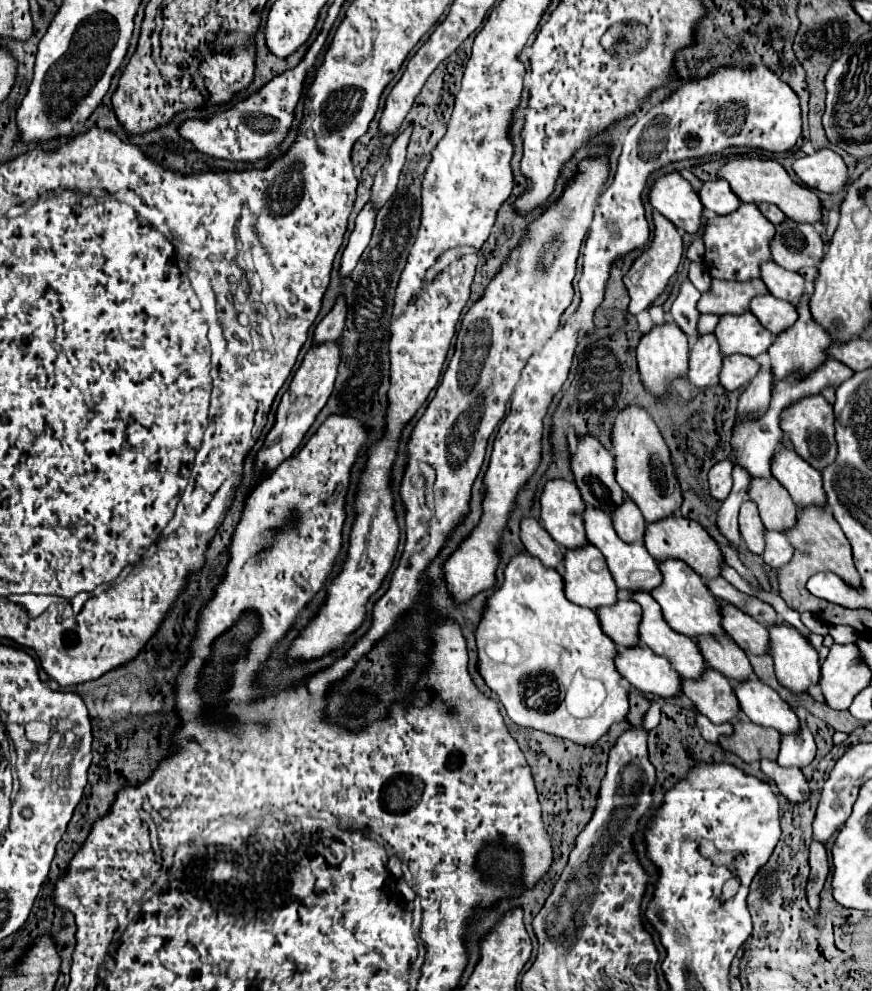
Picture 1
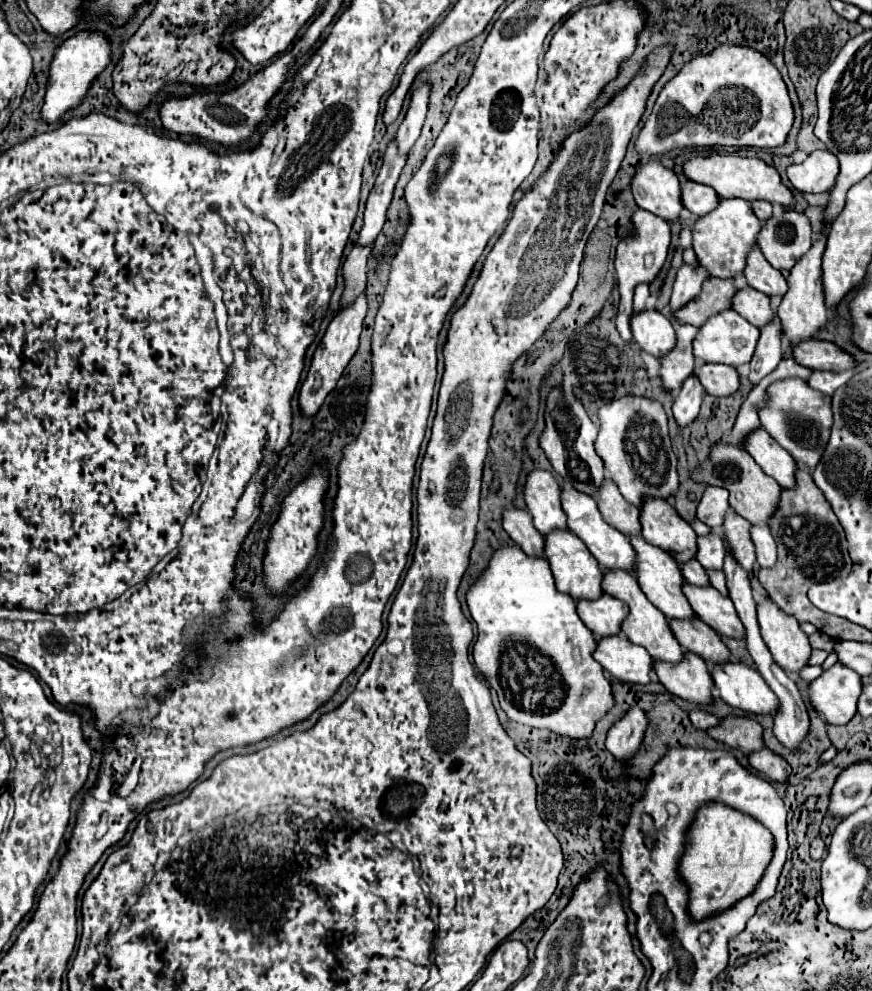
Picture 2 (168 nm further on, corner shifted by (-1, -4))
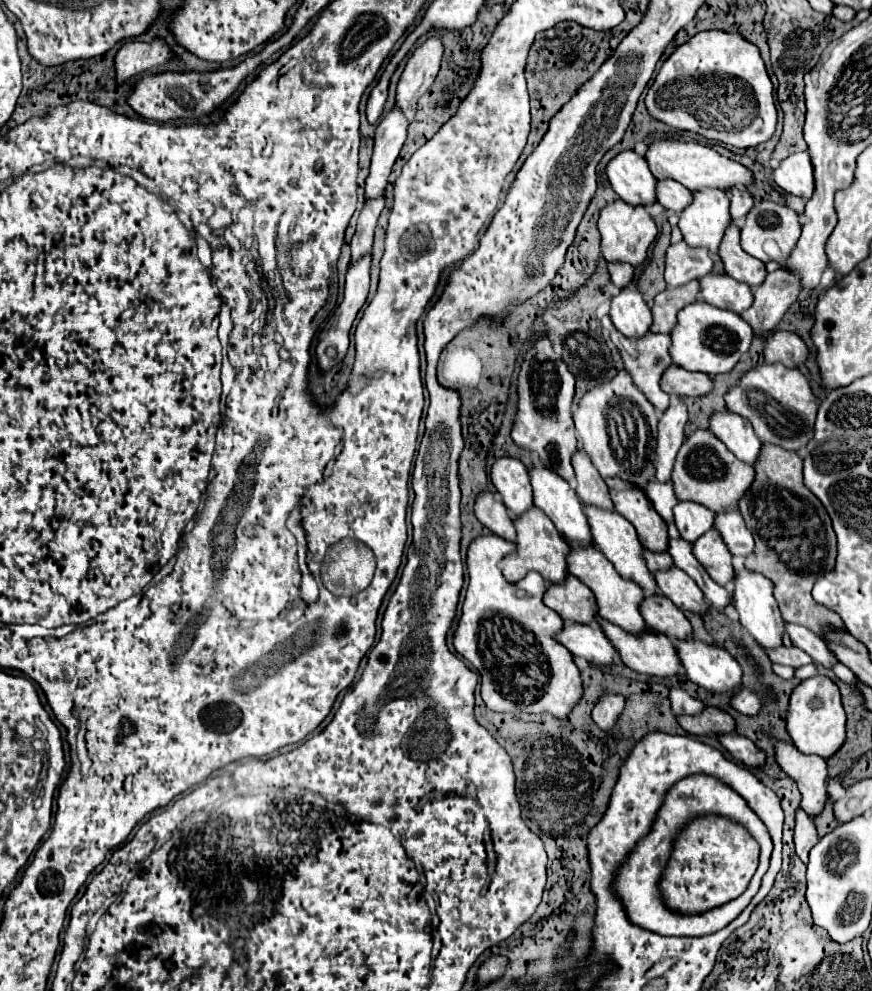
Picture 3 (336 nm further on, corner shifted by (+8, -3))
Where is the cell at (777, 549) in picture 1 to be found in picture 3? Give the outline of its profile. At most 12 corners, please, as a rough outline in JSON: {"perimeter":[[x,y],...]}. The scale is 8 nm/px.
{"perimeter":[[739,510],[719,512],[713,528],[733,556],[749,556],[755,540]]}

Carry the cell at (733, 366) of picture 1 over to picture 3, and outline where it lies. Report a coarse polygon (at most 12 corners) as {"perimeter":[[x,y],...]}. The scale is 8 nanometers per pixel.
{"perimeter":[[671,366],[661,388],[677,396],[705,396],[713,378]]}

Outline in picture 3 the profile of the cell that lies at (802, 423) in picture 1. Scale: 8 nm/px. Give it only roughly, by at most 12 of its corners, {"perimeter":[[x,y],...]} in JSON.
{"perimeter":[[761,364],[725,394],[763,444],[801,452],[817,400],[807,378]]}

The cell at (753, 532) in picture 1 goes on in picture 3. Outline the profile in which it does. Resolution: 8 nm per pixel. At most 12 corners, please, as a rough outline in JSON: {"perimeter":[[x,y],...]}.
{"perimeter":[[715,528],[693,542],[693,554],[717,584],[735,576],[733,554]]}

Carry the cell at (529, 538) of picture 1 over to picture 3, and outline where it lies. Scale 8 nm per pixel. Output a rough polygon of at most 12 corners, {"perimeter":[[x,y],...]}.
{"perimeter":[[481,492],[475,516],[493,534],[515,542],[509,510]]}

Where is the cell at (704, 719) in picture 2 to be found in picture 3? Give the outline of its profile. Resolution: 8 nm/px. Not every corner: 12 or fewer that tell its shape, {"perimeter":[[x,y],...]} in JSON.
{"perimeter":[[671,688],[675,716],[701,714],[705,704],[681,688]]}

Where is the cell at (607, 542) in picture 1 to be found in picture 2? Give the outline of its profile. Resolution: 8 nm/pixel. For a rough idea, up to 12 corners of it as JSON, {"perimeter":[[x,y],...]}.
{"perimeter":[[562,489],[568,529],[602,569],[634,571],[628,537],[590,495]]}

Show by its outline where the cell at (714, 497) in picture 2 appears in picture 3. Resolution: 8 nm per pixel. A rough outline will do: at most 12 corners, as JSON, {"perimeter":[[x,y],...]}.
{"perimeter":[[695,502],[673,508],[681,538],[695,542],[715,520],[715,512]]}

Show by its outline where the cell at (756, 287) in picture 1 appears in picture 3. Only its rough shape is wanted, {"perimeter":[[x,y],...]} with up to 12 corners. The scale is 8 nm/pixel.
{"perimeter":[[699,280],[655,298],[651,332],[671,332],[683,306],[699,300]]}

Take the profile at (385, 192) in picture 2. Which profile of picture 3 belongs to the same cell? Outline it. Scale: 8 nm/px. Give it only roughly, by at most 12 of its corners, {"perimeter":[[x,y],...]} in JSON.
{"perimeter":[[395,106],[375,130],[365,200],[385,192],[407,120]]}

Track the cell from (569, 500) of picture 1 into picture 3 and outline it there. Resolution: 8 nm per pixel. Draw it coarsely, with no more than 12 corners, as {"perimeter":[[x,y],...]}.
{"perimeter":[[499,458],[491,482],[513,516],[533,508],[529,468]]}

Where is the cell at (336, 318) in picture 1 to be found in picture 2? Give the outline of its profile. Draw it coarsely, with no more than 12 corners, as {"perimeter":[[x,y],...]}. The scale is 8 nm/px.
{"perimeter":[[356,245],[344,261],[340,307],[366,289],[372,245]]}

